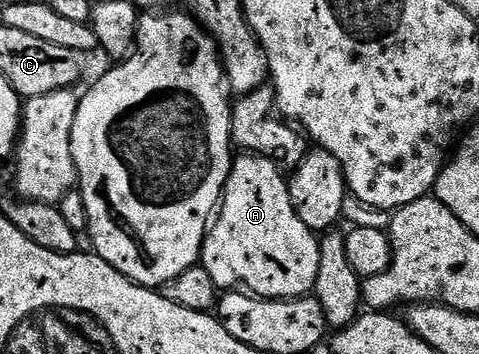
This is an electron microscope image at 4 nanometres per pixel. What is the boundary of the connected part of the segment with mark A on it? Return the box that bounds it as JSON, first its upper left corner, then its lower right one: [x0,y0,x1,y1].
[201,153,321,299]

